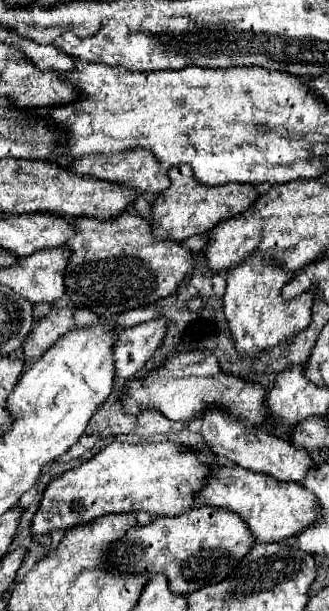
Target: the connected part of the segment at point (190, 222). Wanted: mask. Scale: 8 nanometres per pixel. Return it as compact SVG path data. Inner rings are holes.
M174 166L168 172L170 188L164 190L152 204L152 234L158 240L184 242L190 236L206 234L220 220L242 214L254 200L256 190L252 184L222 184L222 186L204 186L194 182L190 166Z

